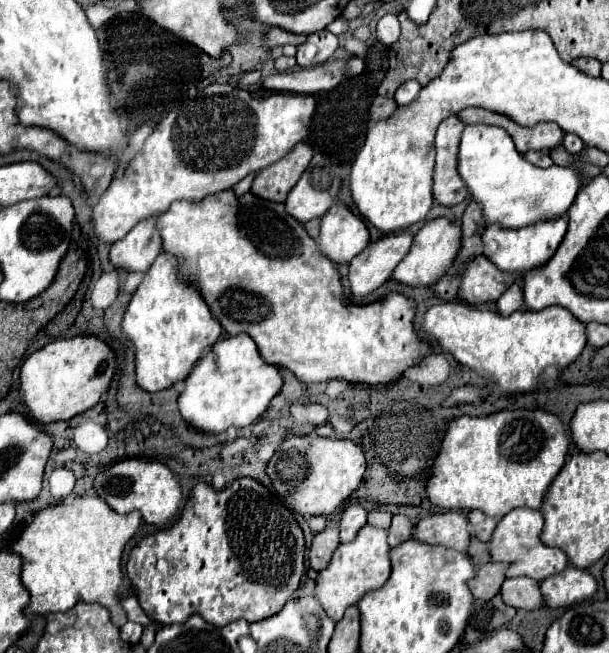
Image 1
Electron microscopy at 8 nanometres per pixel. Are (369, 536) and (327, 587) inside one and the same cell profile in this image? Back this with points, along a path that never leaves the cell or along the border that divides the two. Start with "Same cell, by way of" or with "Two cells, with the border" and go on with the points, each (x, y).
Same cell, by way of (345, 560), (332, 584)

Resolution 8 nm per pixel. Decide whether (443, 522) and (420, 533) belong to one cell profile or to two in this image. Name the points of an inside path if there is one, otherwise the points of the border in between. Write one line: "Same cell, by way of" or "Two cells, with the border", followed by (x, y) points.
Same cell, by way of (428, 523)

